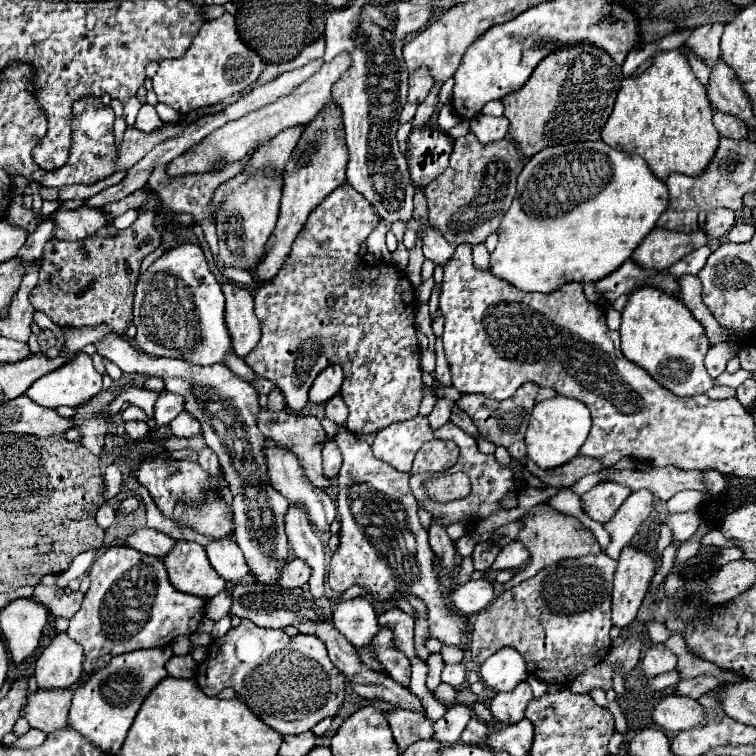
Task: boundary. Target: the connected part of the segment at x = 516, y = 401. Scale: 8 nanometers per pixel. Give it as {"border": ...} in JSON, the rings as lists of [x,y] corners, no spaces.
{"border":[[[524,383],[520,389],[516,389],[516,393],[506,399],[504,403],[496,403],[496,401],[490,401],[490,399],[484,399],[484,395],[462,395],[456,405],[458,409],[462,409],[464,413],[470,415],[470,419],[474,421],[474,425],[478,427],[480,435],[490,439],[492,443],[496,445],[502,445],[508,449],[508,453],[522,463],[522,459],[526,457],[524,451],[526,451],[526,443],[524,443],[524,433],[526,433],[526,427],[528,427],[528,419],[530,419],[530,413],[532,413],[532,407],[534,407],[534,399],[536,399],[536,393],[538,393],[538,385],[534,383]]]}

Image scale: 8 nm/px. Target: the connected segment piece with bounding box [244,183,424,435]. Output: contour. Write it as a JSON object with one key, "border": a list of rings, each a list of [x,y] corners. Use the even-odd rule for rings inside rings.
{"border":[[[344,183],[342,187],[338,187],[334,193],[330,193],[314,211],[312,215],[308,217],[304,229],[298,233],[294,245],[292,245],[292,251],[286,259],[286,263],[282,265],[282,271],[268,283],[264,283],[262,287],[256,289],[254,293],[254,313],[256,317],[260,319],[260,325],[262,325],[262,337],[258,341],[258,345],[254,347],[252,353],[248,353],[248,357],[244,359],[246,365],[260,377],[266,377],[270,379],[274,385],[278,385],[286,397],[286,403],[288,403],[288,409],[300,413],[306,403],[308,403],[308,391],[310,391],[310,385],[314,383],[314,379],[318,377],[318,373],[322,369],[326,369],[328,365],[332,363],[338,363],[342,367],[344,372],[344,381],[342,383],[340,395],[344,399],[345,403],[348,403],[348,409],[350,409],[350,417],[346,421],[348,429],[356,435],[368,435],[368,433],[378,433],[380,429],[396,423],[396,421],[406,421],[406,419],[412,419],[418,415],[418,407],[420,407],[420,401],[422,401],[422,371],[420,371],[420,347],[418,347],[418,341],[416,341],[416,323],[414,323],[414,315],[416,315],[416,307],[418,307],[418,297],[416,297],[416,289],[414,285],[408,281],[408,277],[392,263],[384,263],[384,261],[374,261],[374,263],[368,263],[364,261],[364,257],[360,257],[360,245],[362,241],[366,241],[366,237],[372,233],[372,229],[380,223],[380,219],[376,217],[376,213],[372,211],[372,205],[358,193],[358,191],[352,191],[352,187],[348,187],[348,183]]]}

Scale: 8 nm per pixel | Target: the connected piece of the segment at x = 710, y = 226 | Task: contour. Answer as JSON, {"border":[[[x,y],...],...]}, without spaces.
{"border":[[[716,209],[716,211],[710,211],[710,213],[706,215],[704,233],[708,235],[708,239],[720,239],[722,235],[728,233],[728,229],[732,229],[734,223],[736,223],[734,211]]]}

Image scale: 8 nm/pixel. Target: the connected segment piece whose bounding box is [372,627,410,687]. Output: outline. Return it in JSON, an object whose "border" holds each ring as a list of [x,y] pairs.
{"border":[[[384,627],[380,629],[380,633],[372,641],[372,649],[376,651],[380,663],[386,667],[388,675],[394,681],[398,681],[400,685],[408,687],[408,683],[410,683],[410,661],[402,651],[398,651],[392,645],[392,631],[390,629],[384,629]]]}

